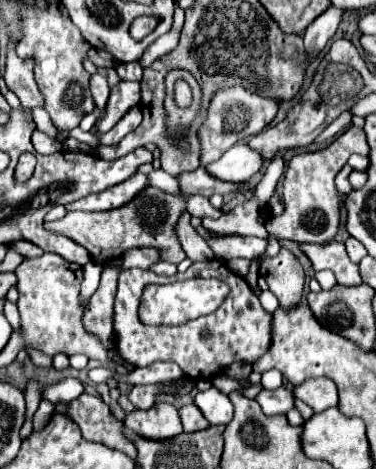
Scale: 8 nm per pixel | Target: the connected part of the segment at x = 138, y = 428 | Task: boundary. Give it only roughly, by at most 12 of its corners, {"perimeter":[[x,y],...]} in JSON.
{"perimeter":[[171,403],[135,409],[125,427],[143,439],[183,433]]}

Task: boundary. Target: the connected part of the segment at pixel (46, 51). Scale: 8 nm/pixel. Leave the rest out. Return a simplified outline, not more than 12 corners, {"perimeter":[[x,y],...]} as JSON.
{"perimeter":[[21,3],[21,59],[53,125],[93,111],[89,43],[61,3]]}

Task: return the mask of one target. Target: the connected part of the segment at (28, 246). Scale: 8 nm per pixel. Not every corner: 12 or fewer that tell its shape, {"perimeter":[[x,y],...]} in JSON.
{"perimeter":[[13,243],[15,249],[23,257],[39,257],[45,251],[41,251],[37,245],[27,243]]}

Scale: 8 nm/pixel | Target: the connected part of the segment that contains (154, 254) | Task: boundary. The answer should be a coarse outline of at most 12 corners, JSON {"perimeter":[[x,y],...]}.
{"perimeter":[[153,247],[129,249],[123,253],[123,267],[149,269],[159,263]]}

